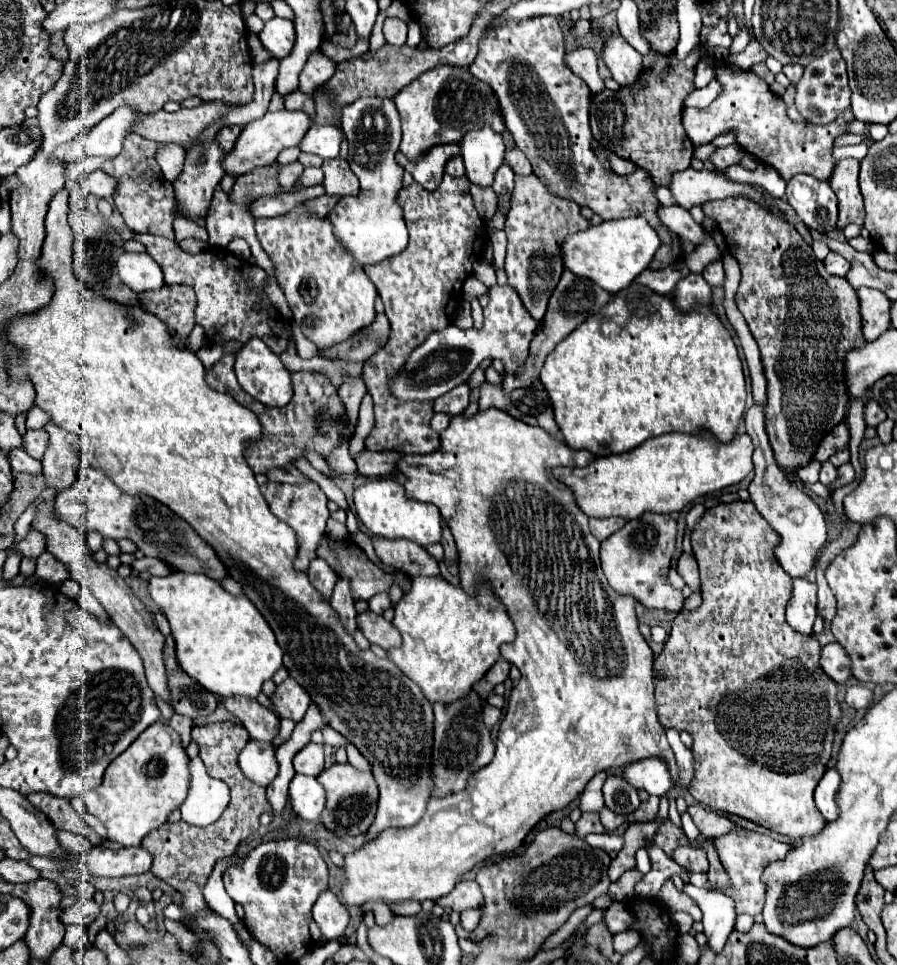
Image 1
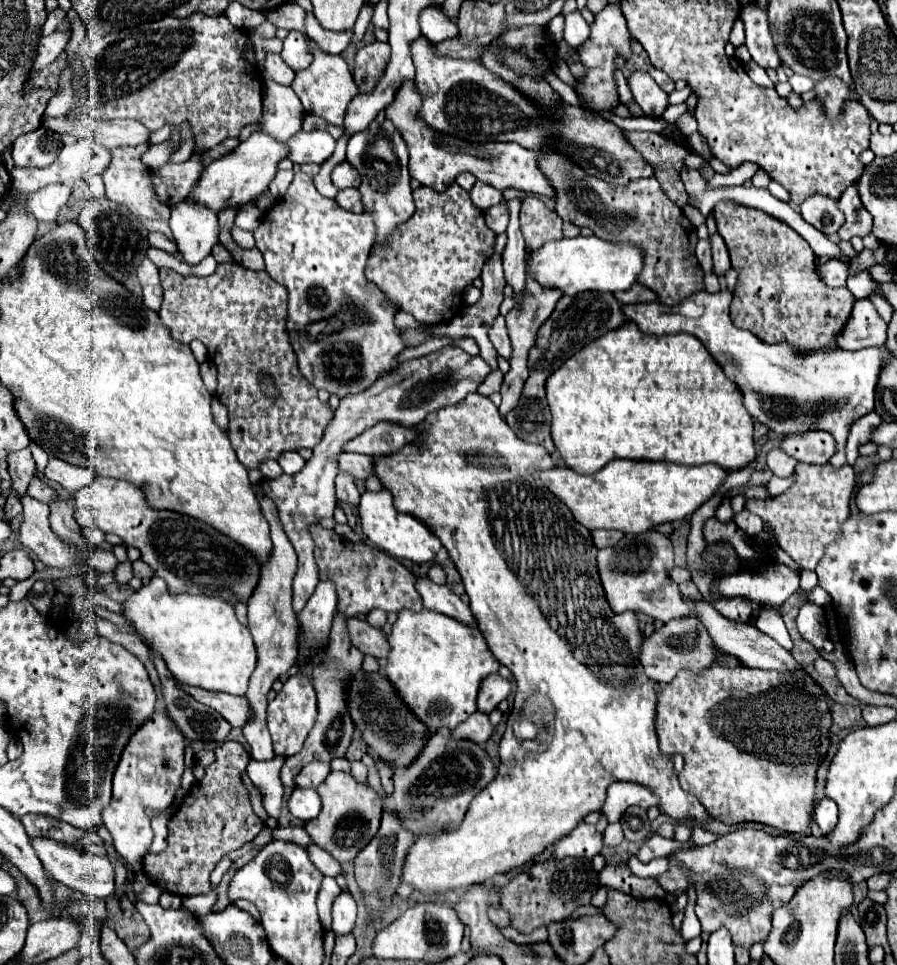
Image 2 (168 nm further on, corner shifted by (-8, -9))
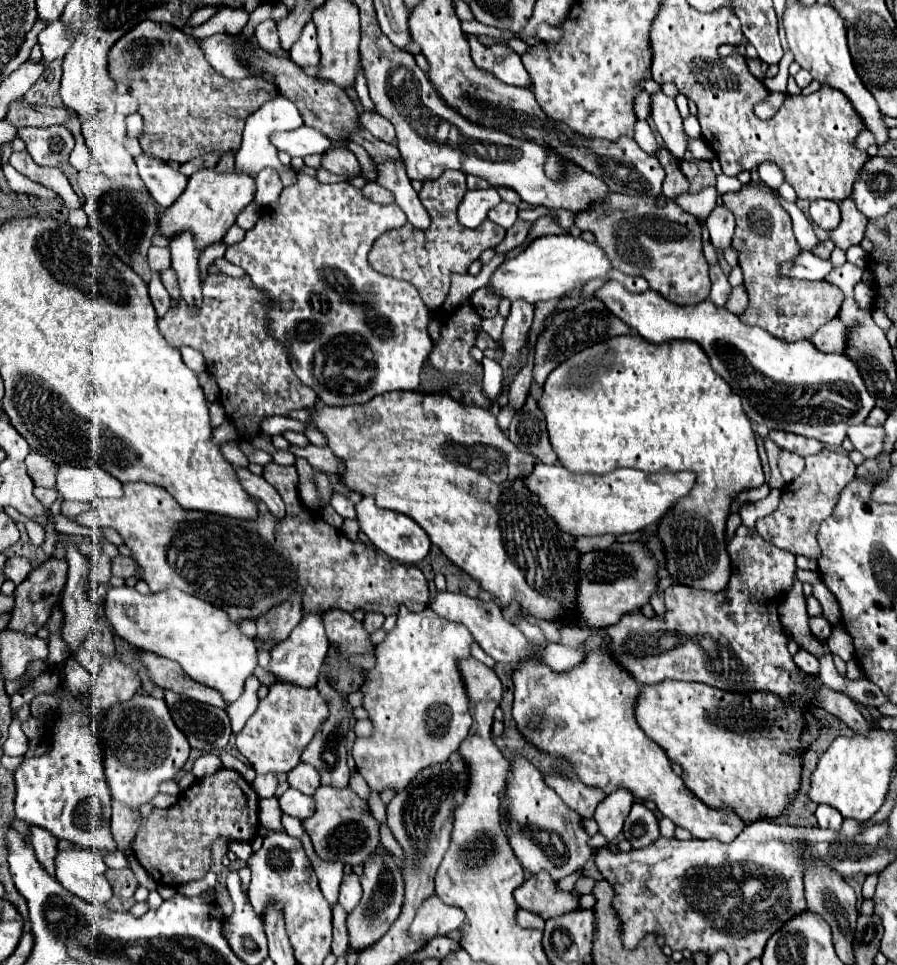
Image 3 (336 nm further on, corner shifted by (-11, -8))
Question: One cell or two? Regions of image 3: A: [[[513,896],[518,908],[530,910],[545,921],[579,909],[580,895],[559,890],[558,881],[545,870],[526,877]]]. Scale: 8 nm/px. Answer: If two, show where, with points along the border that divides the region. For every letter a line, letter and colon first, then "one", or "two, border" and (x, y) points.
A: one

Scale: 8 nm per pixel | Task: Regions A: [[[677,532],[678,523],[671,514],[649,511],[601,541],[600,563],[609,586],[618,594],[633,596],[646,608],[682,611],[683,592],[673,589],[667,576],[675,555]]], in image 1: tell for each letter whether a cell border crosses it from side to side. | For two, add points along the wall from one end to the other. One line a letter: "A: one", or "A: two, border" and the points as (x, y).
A: one

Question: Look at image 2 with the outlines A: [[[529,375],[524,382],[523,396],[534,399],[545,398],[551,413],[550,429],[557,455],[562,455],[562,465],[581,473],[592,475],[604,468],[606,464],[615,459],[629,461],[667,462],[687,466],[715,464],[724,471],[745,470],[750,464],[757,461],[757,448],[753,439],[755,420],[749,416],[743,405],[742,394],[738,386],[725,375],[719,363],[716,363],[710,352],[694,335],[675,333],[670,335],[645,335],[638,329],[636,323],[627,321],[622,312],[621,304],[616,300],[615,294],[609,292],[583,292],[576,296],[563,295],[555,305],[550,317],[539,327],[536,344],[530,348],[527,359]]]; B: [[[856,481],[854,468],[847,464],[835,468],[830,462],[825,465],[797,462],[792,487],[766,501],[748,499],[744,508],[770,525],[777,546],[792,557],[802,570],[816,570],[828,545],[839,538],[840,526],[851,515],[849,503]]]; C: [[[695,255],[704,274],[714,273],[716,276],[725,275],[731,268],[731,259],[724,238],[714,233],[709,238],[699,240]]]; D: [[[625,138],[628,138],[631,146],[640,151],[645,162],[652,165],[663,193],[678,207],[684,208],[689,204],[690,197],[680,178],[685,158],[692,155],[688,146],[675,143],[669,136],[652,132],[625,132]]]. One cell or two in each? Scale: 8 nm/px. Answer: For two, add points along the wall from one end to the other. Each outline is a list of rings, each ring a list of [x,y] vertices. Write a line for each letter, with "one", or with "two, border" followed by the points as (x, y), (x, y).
A: two, border (626, 321), (588, 342), (554, 370), (544, 384), (545, 397)
B: one
C: two, border (709, 238), (711, 255), (713, 271)
D: one

